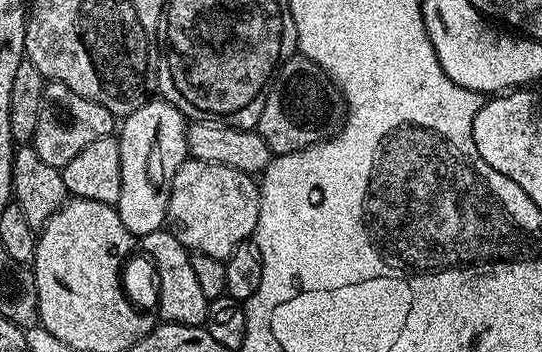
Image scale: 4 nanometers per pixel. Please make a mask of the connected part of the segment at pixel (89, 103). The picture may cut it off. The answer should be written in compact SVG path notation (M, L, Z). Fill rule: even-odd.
M48 82L42 92L42 104L38 108L38 124L34 128L31 146L46 160L46 164L62 168L87 148L94 140L107 138L114 130L114 116L102 104L94 104L94 100L86 100L86 96L78 96L78 92L70 92L66 84Z

